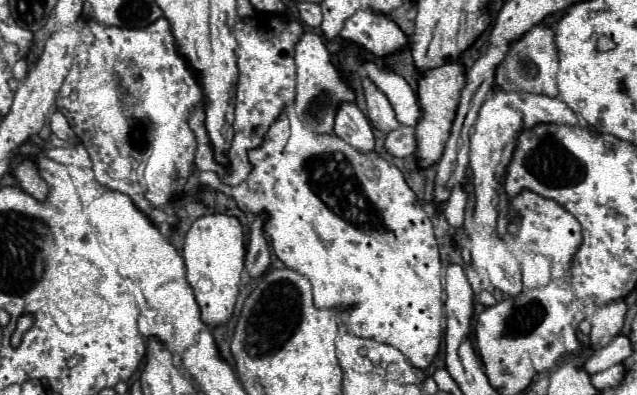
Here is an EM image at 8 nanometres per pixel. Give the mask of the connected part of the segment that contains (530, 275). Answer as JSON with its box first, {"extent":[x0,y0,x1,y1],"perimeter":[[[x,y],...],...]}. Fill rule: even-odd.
{"extent":[522,251,552,287],"perimeter":[[[526,251],[526,257],[522,261],[522,281],[524,287],[544,287],[552,281],[552,267],[550,259],[546,255],[536,255]]]}

